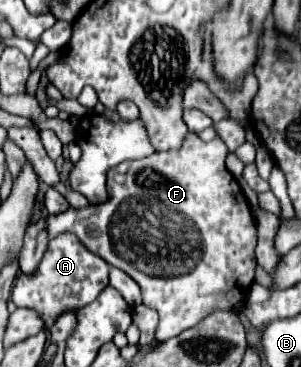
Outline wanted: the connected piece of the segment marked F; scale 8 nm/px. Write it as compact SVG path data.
M188 132L188 136L184 138L184 146L180 150L168 150L168 152L154 152L148 158L142 160L128 160L122 162L120 166L114 166L108 172L108 200L102 204L92 204L86 208L70 208L58 216L48 216L48 234L50 238L58 236L60 232L72 232L78 238L82 238L82 244L92 250L94 254L98 254L100 258L104 258L108 264L124 270L130 278L134 278L138 282L138 286L142 288L142 304L150 306L152 310L156 310L160 314L160 324L156 330L156 340L168 340L172 336L178 336L180 332L184 332L186 328L192 328L200 322L200 318L206 318L208 314L216 312L216 310L226 310L226 312L234 312L240 314L246 306L246 296L248 290L254 282L254 270L256 270L256 260L254 260L254 248L256 248L256 226L254 226L254 218L252 218L252 210L248 200L242 196L242 188L240 188L240 200L238 200L238 182L236 178L226 170L224 166L224 158L228 154L226 144L222 142L220 136L216 136L210 142L202 142L196 134Z

